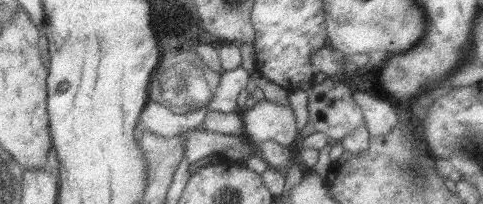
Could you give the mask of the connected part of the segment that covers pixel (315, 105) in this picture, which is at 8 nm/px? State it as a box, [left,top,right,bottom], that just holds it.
[298,77,366,141]

